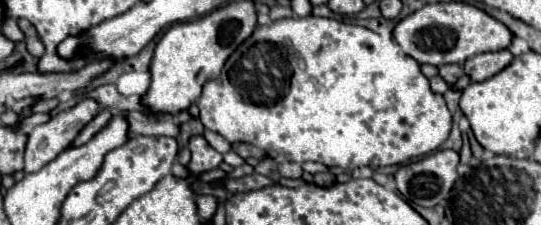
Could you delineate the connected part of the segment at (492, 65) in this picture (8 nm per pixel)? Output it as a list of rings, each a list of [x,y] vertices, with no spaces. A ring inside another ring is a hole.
[[[509,49],[479,53],[479,55],[473,55],[471,59],[467,59],[467,63],[463,63],[463,71],[465,71],[465,75],[471,77],[471,81],[483,81],[483,79],[489,79],[491,75],[497,75],[499,71],[503,71],[511,61],[513,61],[513,55]]]

